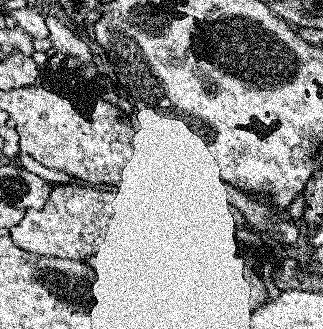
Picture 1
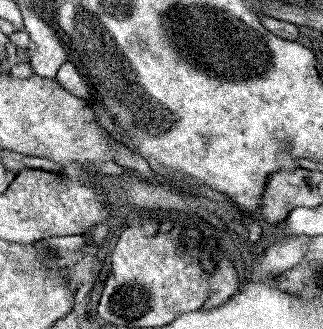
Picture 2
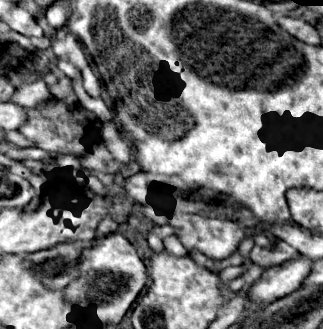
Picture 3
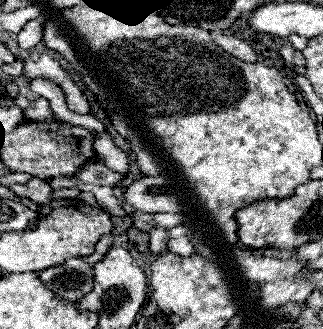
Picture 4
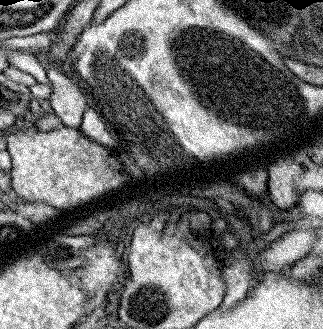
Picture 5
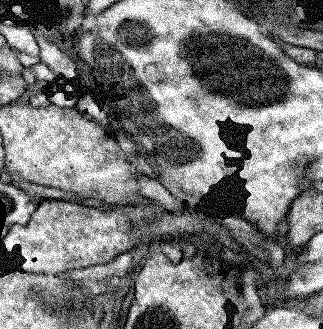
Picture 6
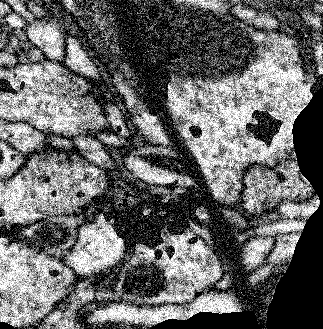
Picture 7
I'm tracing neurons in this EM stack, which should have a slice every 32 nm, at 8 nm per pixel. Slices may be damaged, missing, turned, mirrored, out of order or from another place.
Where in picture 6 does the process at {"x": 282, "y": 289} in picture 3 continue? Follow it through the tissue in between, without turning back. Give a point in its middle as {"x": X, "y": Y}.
{"x": 311, "y": 279}

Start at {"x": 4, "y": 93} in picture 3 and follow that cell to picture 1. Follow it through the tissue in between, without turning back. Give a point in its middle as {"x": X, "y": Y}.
{"x": 19, "y": 70}

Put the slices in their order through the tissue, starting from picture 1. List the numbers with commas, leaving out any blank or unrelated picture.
1, 6, 2, 5, 7, 4, 3

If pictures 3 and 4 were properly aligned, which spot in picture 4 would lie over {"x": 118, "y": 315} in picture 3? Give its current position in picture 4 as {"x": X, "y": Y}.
{"x": 125, "y": 328}

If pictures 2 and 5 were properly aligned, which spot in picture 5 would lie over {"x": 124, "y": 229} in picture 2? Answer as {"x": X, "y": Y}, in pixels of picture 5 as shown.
{"x": 136, "y": 225}

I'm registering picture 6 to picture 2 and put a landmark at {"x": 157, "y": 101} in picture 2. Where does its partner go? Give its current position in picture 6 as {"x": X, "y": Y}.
{"x": 177, "y": 130}

